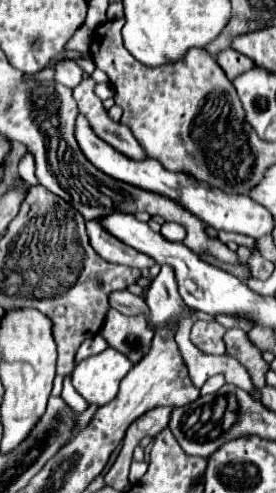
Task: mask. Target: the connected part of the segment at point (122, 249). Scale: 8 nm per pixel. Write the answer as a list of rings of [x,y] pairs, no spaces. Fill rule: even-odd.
[[[90,219],[86,221],[86,231],[90,237],[90,245],[92,249],[106,259],[108,263],[120,263],[126,267],[136,267],[136,269],[144,269],[144,267],[152,267],[154,261],[150,261],[150,257],[138,253],[136,249],[130,249],[130,245],[118,241],[116,237],[112,237],[98,219]]]

